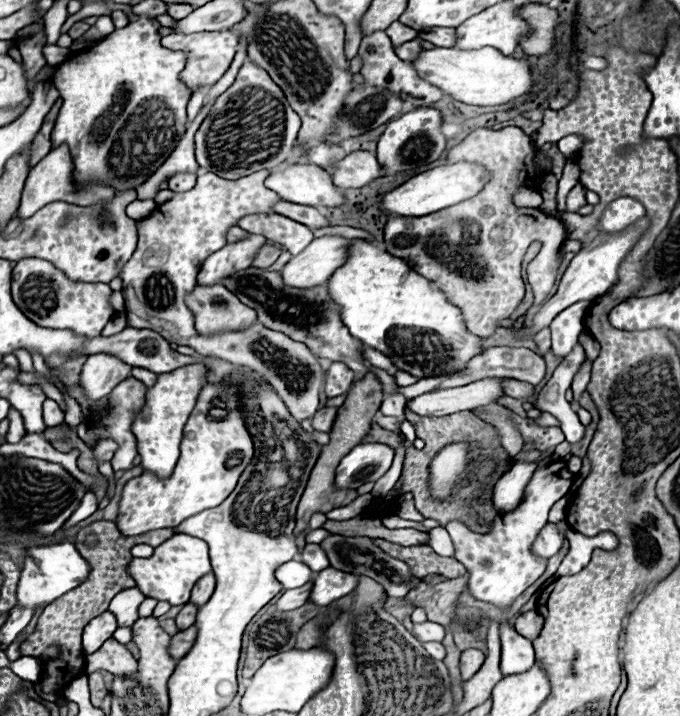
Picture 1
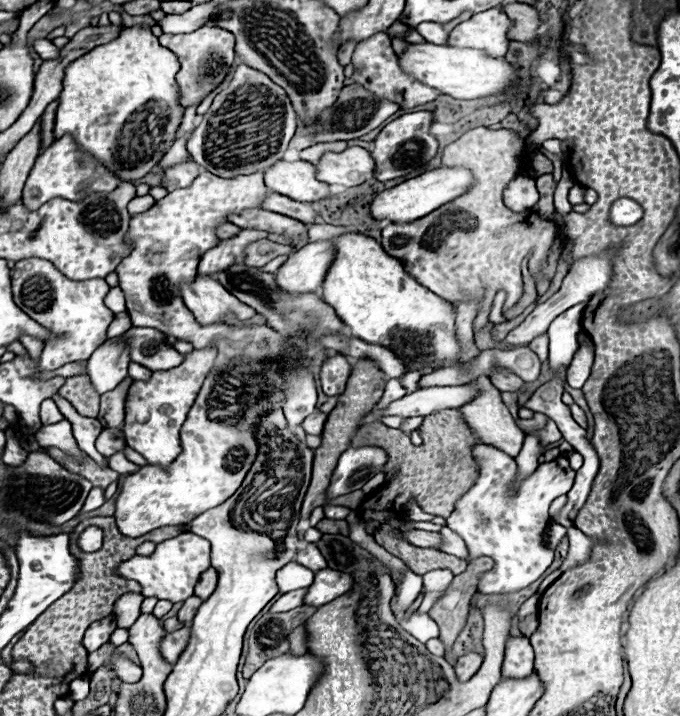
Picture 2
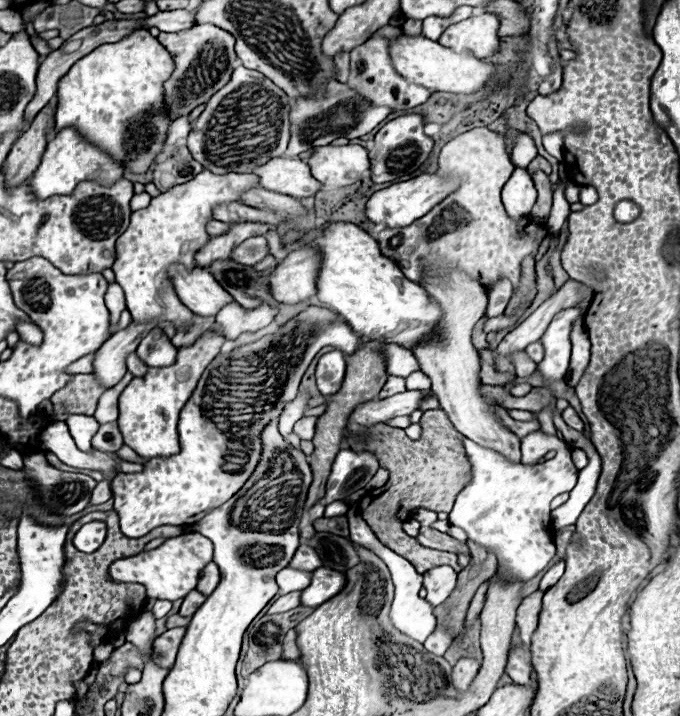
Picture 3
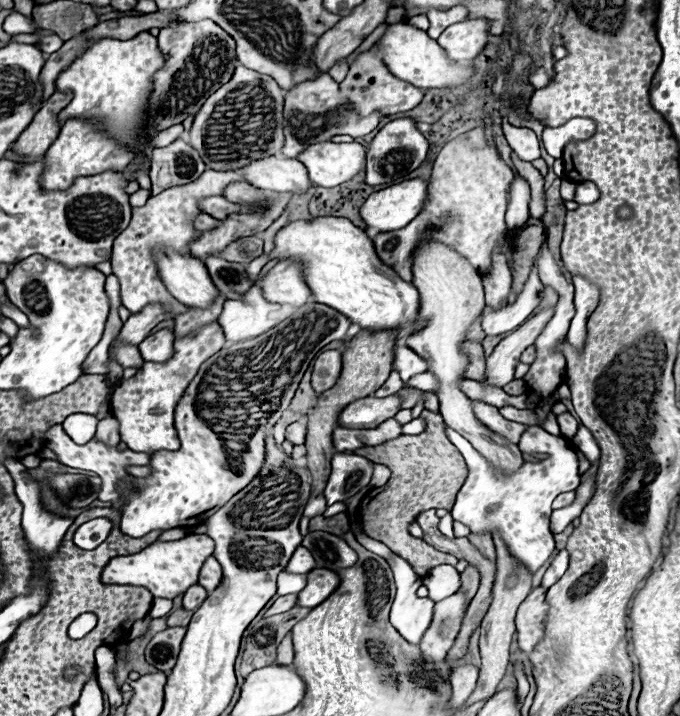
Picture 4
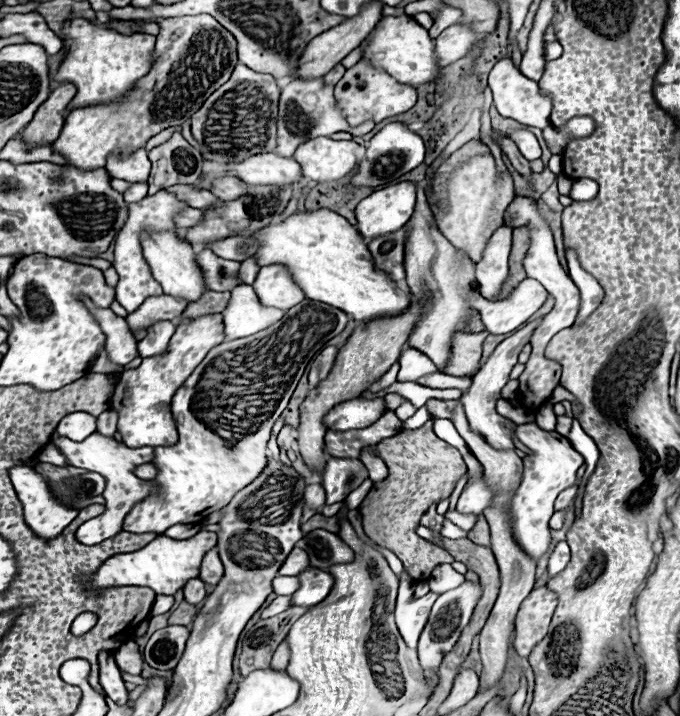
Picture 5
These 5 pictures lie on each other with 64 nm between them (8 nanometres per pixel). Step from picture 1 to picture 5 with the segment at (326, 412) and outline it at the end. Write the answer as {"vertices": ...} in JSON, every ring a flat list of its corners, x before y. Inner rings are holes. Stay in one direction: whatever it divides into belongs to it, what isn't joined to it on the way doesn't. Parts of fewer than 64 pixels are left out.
{"vertices":[[289,425,284,426,277,437,277,443,281,450,289,450,291,444,296,442,298,438,298,428,291,427],[292,429,292,432,291,432]]}

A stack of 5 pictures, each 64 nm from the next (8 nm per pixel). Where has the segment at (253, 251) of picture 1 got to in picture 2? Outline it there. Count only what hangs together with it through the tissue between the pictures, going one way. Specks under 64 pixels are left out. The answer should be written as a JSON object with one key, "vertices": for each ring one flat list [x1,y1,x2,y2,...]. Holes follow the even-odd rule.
{"vertices":[[244,228,238,236,234,236,234,240,222,240,216,248,212,248,212,252,206,252,202,256,198,274,214,276,218,272,228,270,234,264,244,264,248,244,262,240,262,238,268,238,268,232,256,232,256,230]]}

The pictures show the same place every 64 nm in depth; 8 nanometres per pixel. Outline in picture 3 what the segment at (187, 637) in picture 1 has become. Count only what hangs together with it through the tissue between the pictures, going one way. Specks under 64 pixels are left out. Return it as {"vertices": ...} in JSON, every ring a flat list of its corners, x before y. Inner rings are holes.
{"vertices":[[172,628,166,630,164,634,158,636,158,640,154,642,154,660,156,664,160,664,162,668,172,668,180,642,186,634,186,628]]}

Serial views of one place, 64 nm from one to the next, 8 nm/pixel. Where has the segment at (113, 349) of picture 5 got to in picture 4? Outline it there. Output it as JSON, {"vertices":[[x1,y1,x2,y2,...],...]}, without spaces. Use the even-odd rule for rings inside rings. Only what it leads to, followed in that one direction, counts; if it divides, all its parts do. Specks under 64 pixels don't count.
{"vertices":[[120,346,120,348,116,348,116,360,122,366,126,366,126,368,140,370,144,366,144,360,142,360,138,348,132,348,132,346]]}

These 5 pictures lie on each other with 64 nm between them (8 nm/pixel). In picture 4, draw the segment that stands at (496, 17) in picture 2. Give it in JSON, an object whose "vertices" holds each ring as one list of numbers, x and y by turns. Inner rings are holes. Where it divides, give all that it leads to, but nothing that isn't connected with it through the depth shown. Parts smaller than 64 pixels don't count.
{"vertices":[[464,20,448,26,438,44,452,56,452,60,474,60,486,46,490,38,490,20]]}

